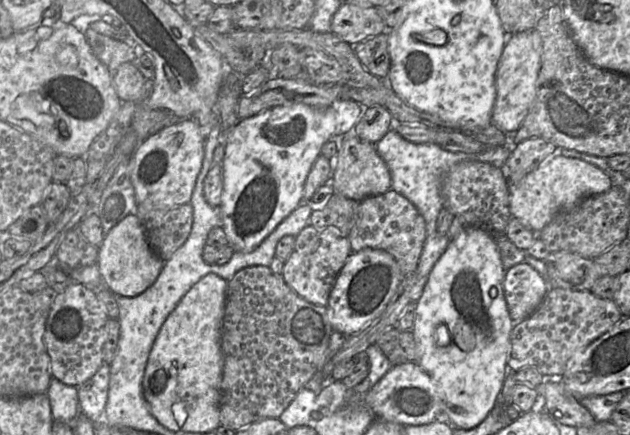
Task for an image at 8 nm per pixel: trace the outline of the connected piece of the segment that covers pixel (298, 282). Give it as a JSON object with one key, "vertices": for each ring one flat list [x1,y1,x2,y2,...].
{"vertices":[[308,225,296,236,294,250,284,263,283,279,306,301,326,307,335,280,351,253,353,252,346,236,332,228]]}

